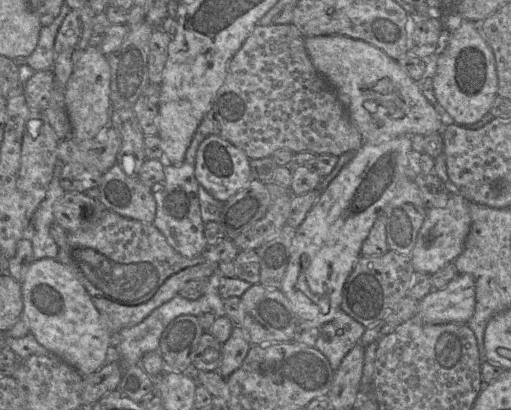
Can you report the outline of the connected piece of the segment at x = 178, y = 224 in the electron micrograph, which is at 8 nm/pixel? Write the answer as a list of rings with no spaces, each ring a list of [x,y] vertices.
[[[206,116],[194,133],[181,165],[172,165],[165,156],[160,159],[164,166],[165,179],[153,193],[156,215],[152,223],[163,234],[168,244],[186,258],[195,258],[209,247],[204,236],[205,223],[201,218],[198,197],[200,185],[195,177],[195,157],[200,143],[211,134],[213,134],[212,125]]]

